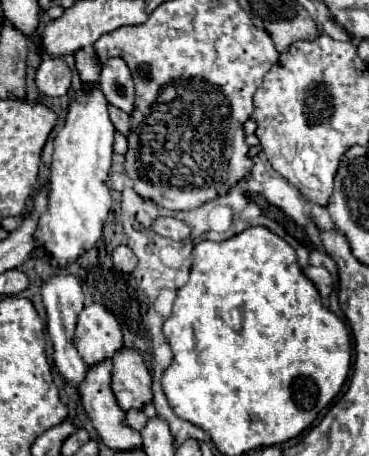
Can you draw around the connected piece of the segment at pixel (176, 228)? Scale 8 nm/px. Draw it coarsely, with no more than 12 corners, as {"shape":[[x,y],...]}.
{"shape":[[156,217],[152,231],[174,241],[190,237],[188,225],[174,217]]}

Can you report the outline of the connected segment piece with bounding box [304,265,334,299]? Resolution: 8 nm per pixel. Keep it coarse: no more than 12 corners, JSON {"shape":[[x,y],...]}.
{"shape":[[326,267],[304,269],[304,275],[328,299],[334,285]]}

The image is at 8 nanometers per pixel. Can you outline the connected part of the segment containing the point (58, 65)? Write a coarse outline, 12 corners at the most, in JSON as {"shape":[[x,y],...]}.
{"shape":[[44,57],[36,85],[50,97],[66,95],[72,69],[58,57]]}

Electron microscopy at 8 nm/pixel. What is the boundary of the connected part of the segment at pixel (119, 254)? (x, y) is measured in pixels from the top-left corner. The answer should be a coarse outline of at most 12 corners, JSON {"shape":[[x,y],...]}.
{"shape":[[120,245],[114,249],[112,263],[122,273],[136,269],[136,255]]}

